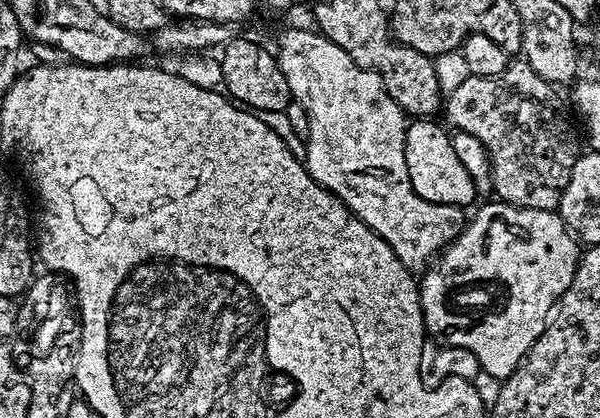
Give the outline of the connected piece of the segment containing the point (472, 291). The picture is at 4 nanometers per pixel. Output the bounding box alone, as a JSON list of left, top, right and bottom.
[418,202,581,381]

